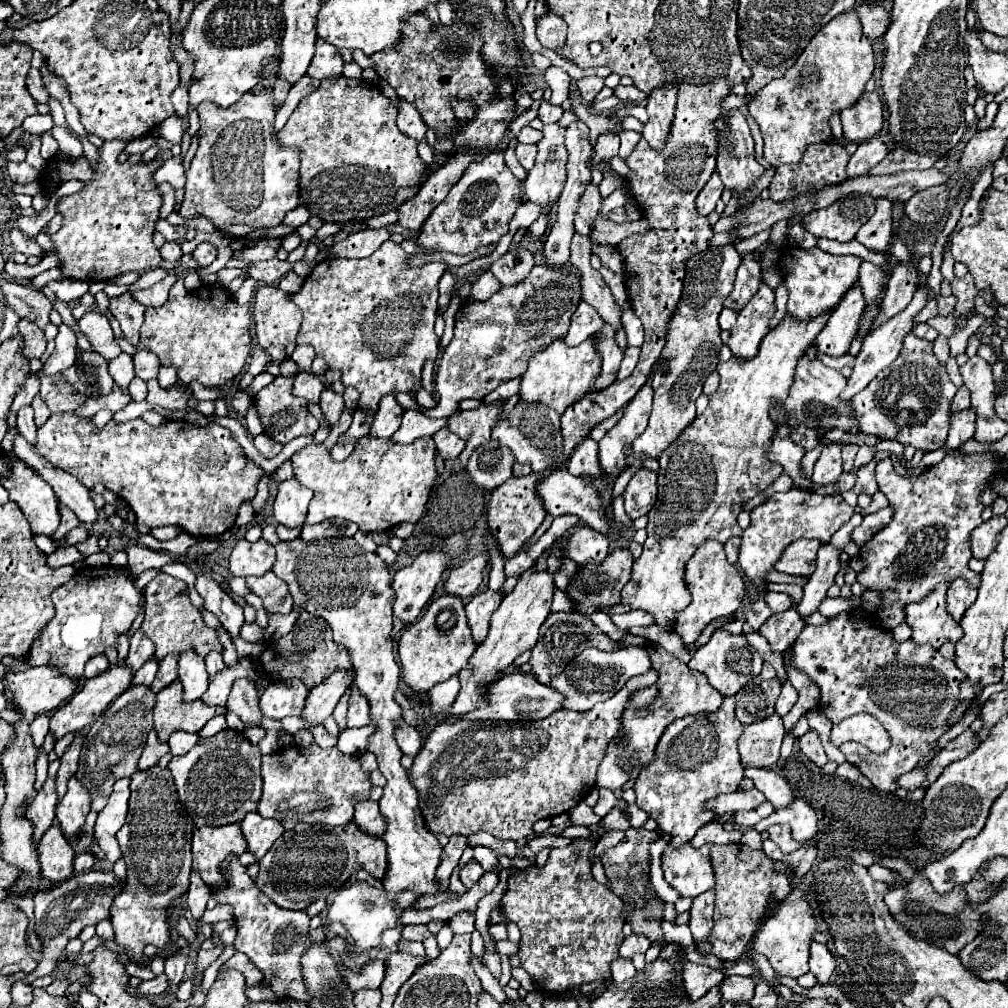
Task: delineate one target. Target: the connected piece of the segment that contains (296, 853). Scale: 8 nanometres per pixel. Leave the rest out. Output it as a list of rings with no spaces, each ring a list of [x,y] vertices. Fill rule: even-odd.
[[[354,822],[336,826],[330,832],[328,832],[326,824],[316,824],[316,826],[302,824],[302,828],[296,828],[290,834],[284,832],[258,864],[260,864],[260,874],[258,874],[256,886],[260,890],[264,890],[264,894],[270,900],[274,900],[274,904],[278,904],[280,908],[286,908],[286,910],[306,910],[306,906],[310,906],[318,898],[326,898],[332,890],[340,888],[360,868],[364,868],[366,872],[370,872],[376,878],[382,878],[386,872],[386,844],[382,838],[364,834]]]

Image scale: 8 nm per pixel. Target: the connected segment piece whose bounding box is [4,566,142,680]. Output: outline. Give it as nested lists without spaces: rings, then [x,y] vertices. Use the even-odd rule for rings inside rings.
[[[102,566],[102,568],[82,568],[78,570],[72,580],[68,584],[64,584],[62,588],[56,588],[52,592],[52,602],[56,608],[56,616],[48,622],[48,626],[42,630],[40,638],[34,640],[30,654],[24,660],[16,660],[16,658],[4,658],[4,664],[12,670],[12,672],[22,672],[34,666],[56,666],[60,672],[64,672],[66,676],[72,678],[82,678],[84,672],[84,664],[96,656],[102,654],[108,646],[116,646],[116,638],[122,632],[128,632],[136,614],[138,614],[138,600],[142,598],[142,594],[134,588],[134,578],[130,576],[130,572],[126,568],[114,568],[114,566]]]

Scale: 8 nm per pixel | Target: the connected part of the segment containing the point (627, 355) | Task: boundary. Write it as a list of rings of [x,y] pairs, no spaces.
[[[628,346],[628,348],[624,350],[624,360],[622,360],[620,370],[618,370],[618,378],[620,378],[620,380],[632,374],[632,370],[634,370],[636,364],[638,364],[638,356],[640,356],[640,348]]]

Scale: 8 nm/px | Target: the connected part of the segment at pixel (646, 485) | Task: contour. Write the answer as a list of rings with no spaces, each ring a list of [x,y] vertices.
[[[640,468],[624,490],[626,514],[636,520],[652,510],[656,504],[656,472]]]

